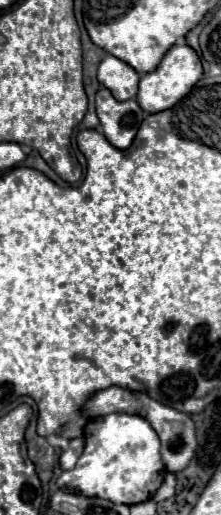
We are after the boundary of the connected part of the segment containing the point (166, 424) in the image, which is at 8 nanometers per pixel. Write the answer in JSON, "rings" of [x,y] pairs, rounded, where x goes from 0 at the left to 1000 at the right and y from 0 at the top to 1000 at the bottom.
{"rings":[[[489,751],[471,759],[443,759],[389,783],[380,794],[389,794],[398,810],[452,810],[452,806],[489,806],[489,802],[597,802],[597,806],[652,810],[724,849],[724,856],[733,856],[724,880],[733,880],[733,891],[751,899],[751,911],[778,915],[778,918],[824,915],[860,899],[878,880],[887,880],[887,868],[896,868],[896,860],[887,860],[887,829],[878,829],[878,817],[851,810],[851,802],[796,798],[796,794],[778,794],[760,786],[733,786],[733,783],[679,775],[661,763],[588,759],[588,755],[552,755],[552,751]]]}

